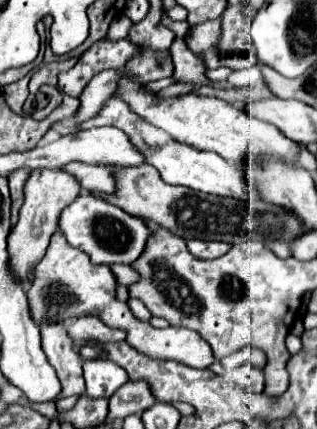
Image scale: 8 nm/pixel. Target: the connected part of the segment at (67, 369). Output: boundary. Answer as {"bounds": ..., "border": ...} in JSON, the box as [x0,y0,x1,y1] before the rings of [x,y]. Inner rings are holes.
{"bounds":[41,322,85,400],"border":[[[45,322],[41,324],[41,336],[47,360],[55,368],[63,386],[63,392],[60,392],[57,400],[85,394],[85,380],[81,370],[83,358],[73,350],[73,342],[65,332],[65,324]]]}

